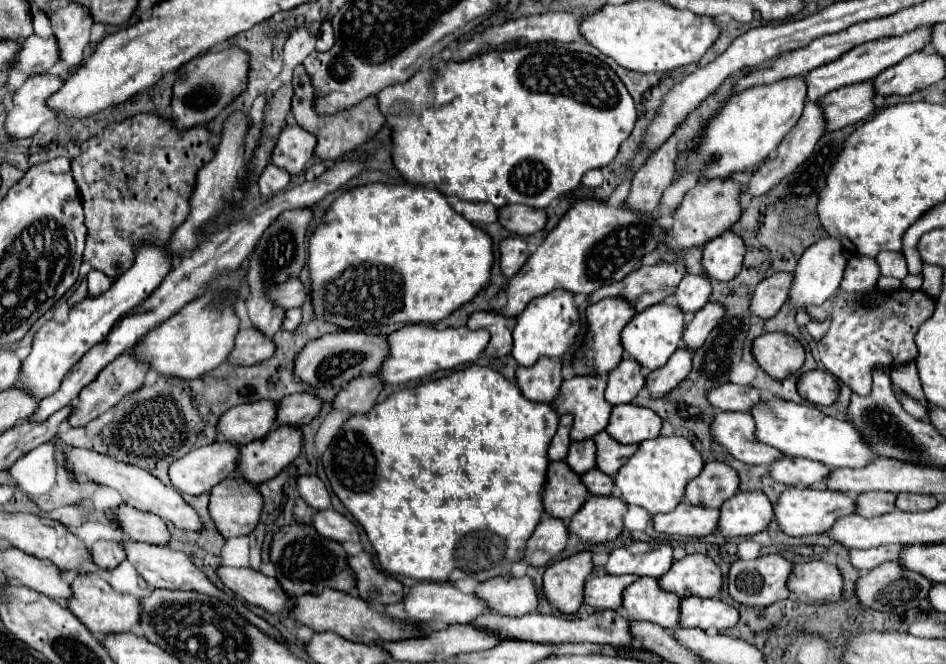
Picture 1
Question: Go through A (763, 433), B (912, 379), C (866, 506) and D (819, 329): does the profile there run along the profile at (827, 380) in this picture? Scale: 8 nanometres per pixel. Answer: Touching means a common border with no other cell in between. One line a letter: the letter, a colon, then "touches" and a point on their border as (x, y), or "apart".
A: touches (811, 404)
B: apart
C: apart
D: apart

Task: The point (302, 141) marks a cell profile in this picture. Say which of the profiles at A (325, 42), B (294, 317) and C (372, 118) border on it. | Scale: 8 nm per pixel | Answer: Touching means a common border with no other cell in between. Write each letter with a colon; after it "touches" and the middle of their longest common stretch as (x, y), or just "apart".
A: apart
B: apart
C: touches (310, 133)

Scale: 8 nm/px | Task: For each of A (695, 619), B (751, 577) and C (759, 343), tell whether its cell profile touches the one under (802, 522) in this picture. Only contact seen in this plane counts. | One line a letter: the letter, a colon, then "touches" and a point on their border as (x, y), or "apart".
A: apart
B: apart
C: apart

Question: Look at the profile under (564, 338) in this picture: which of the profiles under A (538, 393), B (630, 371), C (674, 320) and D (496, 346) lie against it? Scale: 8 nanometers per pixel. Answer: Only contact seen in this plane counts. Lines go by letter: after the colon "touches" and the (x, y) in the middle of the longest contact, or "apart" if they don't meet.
A: touches (538, 360)
B: apart
C: apart
D: touches (511, 336)

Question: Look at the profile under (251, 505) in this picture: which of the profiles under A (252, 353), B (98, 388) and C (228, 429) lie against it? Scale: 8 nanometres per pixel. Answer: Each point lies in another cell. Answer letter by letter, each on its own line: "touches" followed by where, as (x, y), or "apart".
A: apart
B: apart
C: apart

